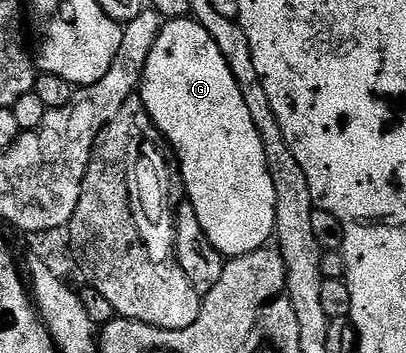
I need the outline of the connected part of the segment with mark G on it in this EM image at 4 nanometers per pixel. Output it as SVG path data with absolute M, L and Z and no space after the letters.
M194 17L172 18L164 21L163 26L159 29L157 40L149 52L149 60L145 60L145 72L142 82L139 83L137 94L138 97L143 99L153 124L163 133L168 146L175 151L179 173L183 176L186 201L193 204L193 212L197 212L197 220L201 220L201 228L205 228L205 236L209 236L209 244L213 244L213 248L221 251L224 259L227 260L240 258L254 250L264 249L270 243L267 241L272 241L275 233L275 189L273 188L273 176L269 172L263 141L257 132L257 124L253 124L253 116L249 116L249 108L245 105L245 96L241 96L241 88L237 84L229 64L225 60L225 56L221 56L221 48L217 48L213 36L209 36L209 32L205 32L205 28L199 22L196 22Z

